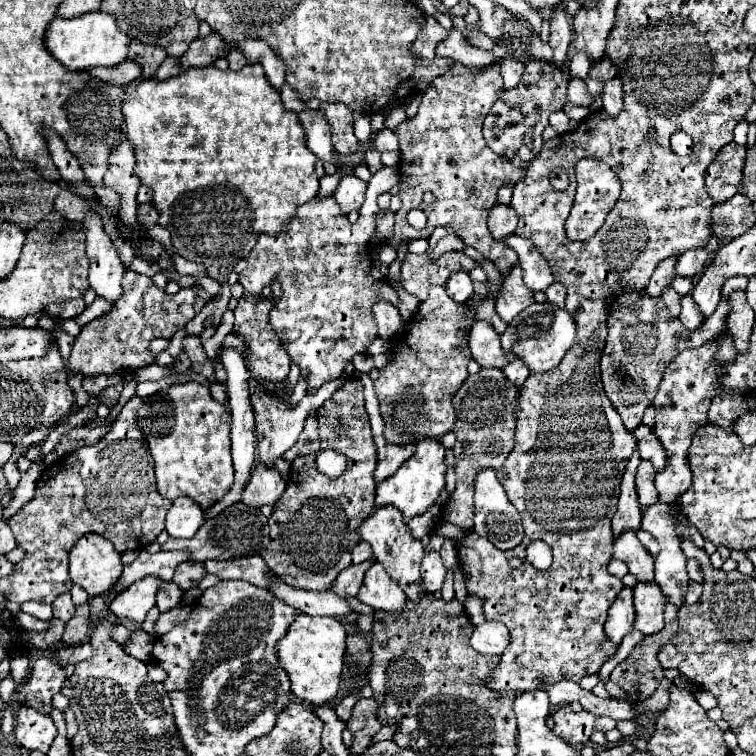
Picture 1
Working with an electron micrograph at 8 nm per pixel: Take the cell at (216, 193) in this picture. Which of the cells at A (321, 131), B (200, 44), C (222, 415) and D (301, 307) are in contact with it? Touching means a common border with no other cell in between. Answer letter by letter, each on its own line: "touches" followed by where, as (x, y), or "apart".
A: touches (304, 136)
B: touches (197, 66)
C: apart
D: touches (285, 226)

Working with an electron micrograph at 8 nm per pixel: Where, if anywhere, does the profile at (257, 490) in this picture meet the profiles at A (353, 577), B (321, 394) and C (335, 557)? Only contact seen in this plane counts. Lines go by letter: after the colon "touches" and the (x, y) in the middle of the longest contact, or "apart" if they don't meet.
A: apart
B: touches (265, 464)
C: touches (281, 494)

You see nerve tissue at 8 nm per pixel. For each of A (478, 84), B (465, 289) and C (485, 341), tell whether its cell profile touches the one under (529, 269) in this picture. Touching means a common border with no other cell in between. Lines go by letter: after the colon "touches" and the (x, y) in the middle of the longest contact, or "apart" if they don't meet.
A: touches (513, 251)
B: apart
C: apart

